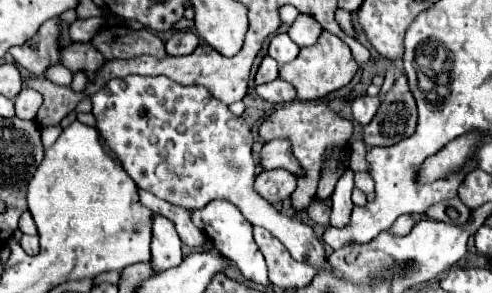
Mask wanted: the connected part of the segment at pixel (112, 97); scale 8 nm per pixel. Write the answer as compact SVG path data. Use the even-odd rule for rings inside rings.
M127 75L105 83L99 91L91 95L91 113L97 119L99 135L111 153L117 155L123 171L135 181L139 189L151 191L155 197L185 207L189 211L205 207L209 201L225 199L239 207L243 217L257 227L273 233L297 261L307 261L315 269L329 269L323 241L315 235L313 227L301 223L299 219L283 215L275 205L267 203L253 187L255 181L255 161L251 155L253 135L243 117L235 117L227 105L213 99L205 87L185 87L167 77L141 77Z

